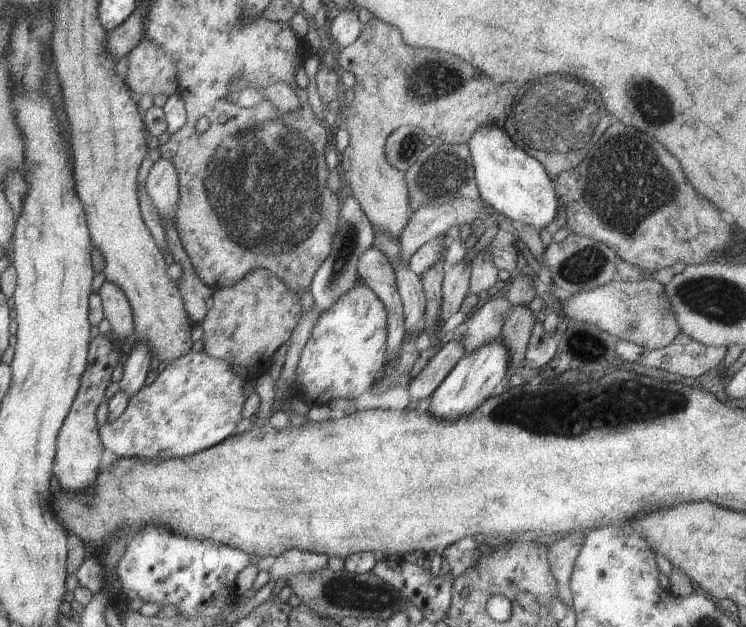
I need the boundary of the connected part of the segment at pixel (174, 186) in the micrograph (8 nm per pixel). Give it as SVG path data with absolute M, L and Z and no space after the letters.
M160 158L157 162L153 162L145 180L145 190L161 222L174 221L175 224L181 197L179 177L170 160Z

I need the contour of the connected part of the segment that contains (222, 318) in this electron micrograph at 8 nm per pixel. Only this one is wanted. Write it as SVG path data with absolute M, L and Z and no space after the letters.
M268 270L251 271L233 286L215 290L214 306L201 325L204 329L204 353L229 364L242 381L268 373L273 355L291 340L301 318L301 296L286 287Z

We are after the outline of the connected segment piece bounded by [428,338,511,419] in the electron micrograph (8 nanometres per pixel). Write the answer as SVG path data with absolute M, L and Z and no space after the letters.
M501 338L480 346L472 353L466 353L432 394L428 411L438 419L458 419L463 415L468 415L501 389L504 377L510 370L511 355Z

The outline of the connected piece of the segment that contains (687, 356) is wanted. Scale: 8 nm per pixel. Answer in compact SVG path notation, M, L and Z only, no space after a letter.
M685 333L678 334L677 338L665 348L648 349L636 345L631 341L622 341L621 339L616 346L616 352L622 360L630 360L630 362L638 362L644 366L654 366L660 370L673 373L682 377L700 377L702 374L708 373L713 369L717 369L722 365L727 354L727 349L724 346L708 347L696 340L690 339Z

